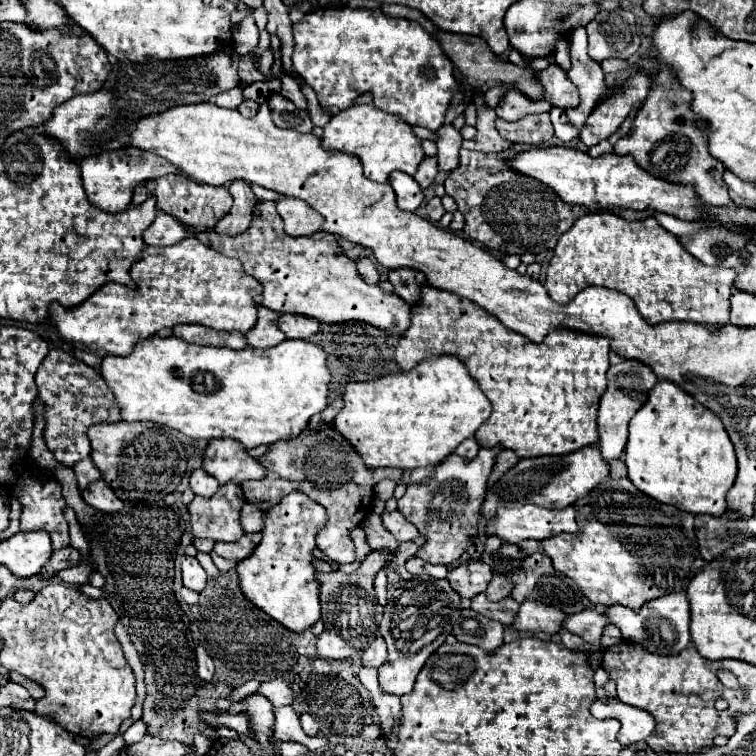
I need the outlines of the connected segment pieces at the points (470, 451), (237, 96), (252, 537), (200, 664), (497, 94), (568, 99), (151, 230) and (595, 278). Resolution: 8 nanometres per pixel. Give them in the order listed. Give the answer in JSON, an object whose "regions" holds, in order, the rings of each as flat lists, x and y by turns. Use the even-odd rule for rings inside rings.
{"regions":[[[465,439,465,441,455,449,455,453,461,455,461,457,475,457,477,451,479,451,479,445,475,443,475,439]],[[239,87,225,91,225,93,219,93,213,99,209,99,209,103,219,105,219,107,227,107,227,109,237,109,241,105,241,101,243,101,243,91]],[[249,533,249,535,243,535,237,543,215,543,215,553,225,559,241,561,253,553,259,541,261,541,261,533]],[[197,649,197,673,205,683,213,683,213,659,205,649]],[[501,85,501,87,493,87,493,89,489,89,489,91,485,93,485,105,487,105,487,107,497,107,499,99,503,97,505,87,507,87,507,89,513,89,511,85]],[[549,65,545,71,537,71,537,77,545,87,545,99,549,99,555,107,577,107,579,91,559,65]],[[157,213,157,219,143,233,143,243,155,245,155,247,167,247,167,245,179,243,185,237,187,235,183,235,183,227,179,227,175,219,167,219,167,215]],[[587,213,575,219,573,227,559,237,547,269,545,287,555,303,565,305,579,291,601,285,631,297,649,325,693,321,713,331,729,323,729,297,735,277,731,269,699,263,653,217,627,221,613,213]]]}

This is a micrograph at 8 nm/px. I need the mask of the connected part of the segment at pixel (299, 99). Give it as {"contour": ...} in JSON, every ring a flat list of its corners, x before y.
{"contour":[[281,77,281,91,279,91,285,99,289,99,289,101,293,101,299,109,307,109,307,101,305,101,305,97,303,97,303,93,301,93,301,87,299,87,299,83,295,81,295,79,291,79,291,77]]}

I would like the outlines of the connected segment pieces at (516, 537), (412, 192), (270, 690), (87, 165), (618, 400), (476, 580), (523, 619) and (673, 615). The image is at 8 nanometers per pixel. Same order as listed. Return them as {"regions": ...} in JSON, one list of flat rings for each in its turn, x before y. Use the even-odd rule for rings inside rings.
{"regions":[[[523,505,517,509,503,509,495,519,489,519,487,533,497,535,507,543,521,543,525,539,543,541,559,533,577,533,575,507,543,509,535,505]],[[395,171,389,175,389,183,397,195,397,207,401,211,415,211,423,203,423,191,413,181,413,177,403,175,401,171]],[[273,679,267,683,261,683,259,693,263,697,267,697,275,707,285,707,285,705,293,705,293,691,289,689,287,683,283,683,281,679]],[[125,147,123,151,113,151,107,155,97,155,81,161,81,177,83,187,87,193,87,199,93,207,105,211,105,213,119,213,125,211,133,197,133,187,137,187,143,181,159,179,167,173,175,173,177,167,167,163,167,159,159,159,155,153,139,151,137,147]],[[621,361,621,363,609,367,607,379,609,379,609,385,607,385,607,391,603,393,601,403,599,403,597,425,599,425,599,451,601,451,601,455,603,455,605,461,613,461,613,459,619,459,621,453,623,453,623,449,625,449,629,419,637,413,637,409,643,407,643,403,649,397,649,391,657,383,657,377,643,363]],[[467,561,447,573,447,581,463,599,473,599,483,593,491,577,491,567,483,561]],[[527,601,527,603,521,603,519,615,513,627,519,631,529,631,529,633,545,631,549,635,555,635,563,629,565,619,567,615,557,607,547,607,543,603]],[[675,593,675,595,665,595,661,599,653,599,651,603,645,603,639,613,631,611,627,607,615,605,615,607,607,609,607,615,611,615,611,621,621,629,621,633,627,641,643,645,649,653,677,655,691,643,687,593]]]}

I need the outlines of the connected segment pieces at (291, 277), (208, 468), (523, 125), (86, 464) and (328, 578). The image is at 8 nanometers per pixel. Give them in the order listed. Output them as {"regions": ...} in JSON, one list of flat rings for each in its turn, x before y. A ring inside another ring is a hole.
{"regions":[[[267,201,267,215,255,215,243,235,231,237,209,231,207,237,215,251,239,259,245,273,253,275,263,285,263,293,255,297,257,305,277,313,311,317,325,325,359,321,387,335,403,335,411,325,411,305,399,295,383,291,379,285,363,283,355,261,345,255,335,255,339,247,335,235,323,235,323,231,319,231,305,237,289,237,271,201]],[[211,439,205,447,201,469,215,477,219,485,239,485,247,479,263,479,263,467,259,467,259,461,249,457,233,439]],[[549,113,529,115,515,123,497,119,497,131,511,143,527,143,527,145,543,145,553,137,553,125]],[[91,457,81,459,79,463,75,463,75,465,73,465,73,471,75,471,75,475,77,475,77,481,79,481,79,489,81,489,81,491,83,491,83,487,85,487,87,483,93,483,95,479,101,479,99,471,95,471,95,467,93,467,93,463,91,463]],[[371,551,355,569,347,575,343,583,337,583,337,569,329,573,319,571,315,577,319,581,319,601,321,601,321,621,325,631,317,639,319,655,325,659,343,659,351,653,359,651,355,645,371,645,371,639,379,635,379,623,383,617,383,607,377,603,373,581,375,575,383,569,385,559,389,557,387,551]]]}

